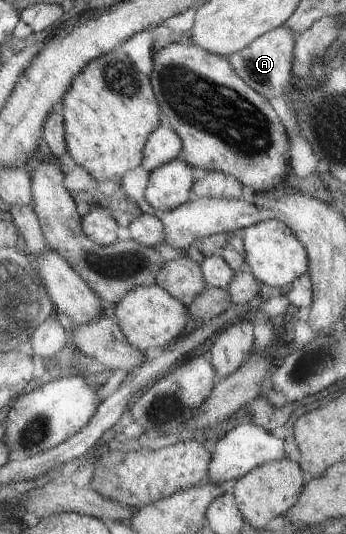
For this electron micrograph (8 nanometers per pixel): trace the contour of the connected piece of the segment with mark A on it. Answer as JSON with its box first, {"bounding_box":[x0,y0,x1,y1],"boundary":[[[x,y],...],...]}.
{"bounding_box":[226,25,295,100],"boundary":[[[280,25],[260,37],[257,37],[244,49],[236,53],[230,53],[226,61],[234,73],[265,100],[273,97],[281,97],[283,91],[288,91],[292,84],[291,69],[293,69],[293,47],[295,45],[295,33],[285,25]]]}

